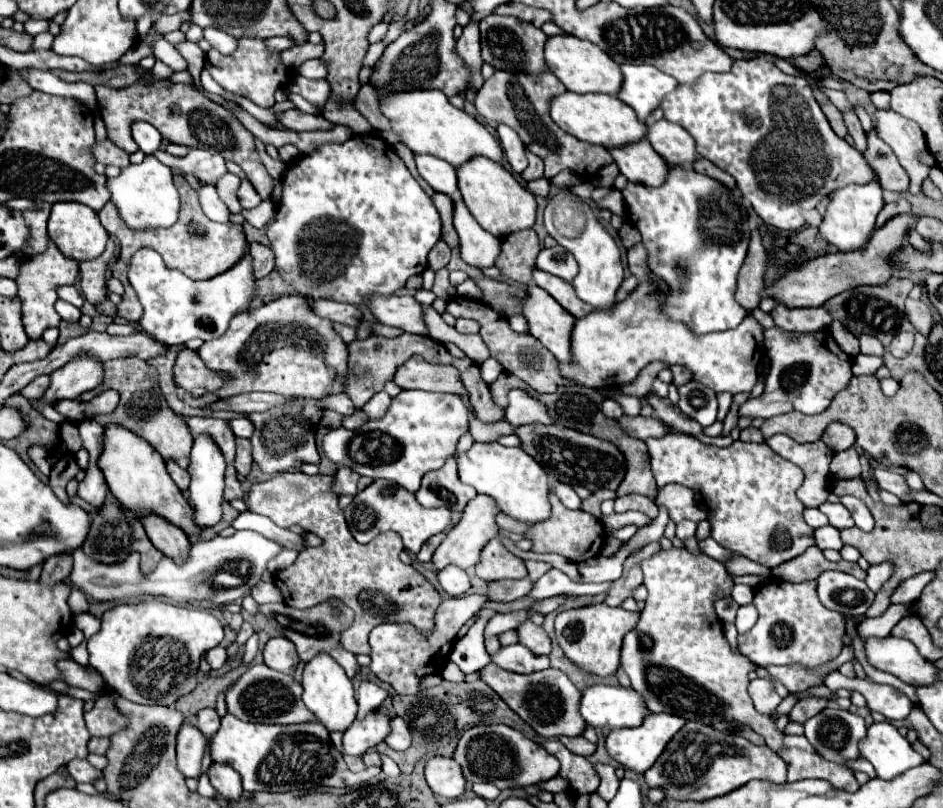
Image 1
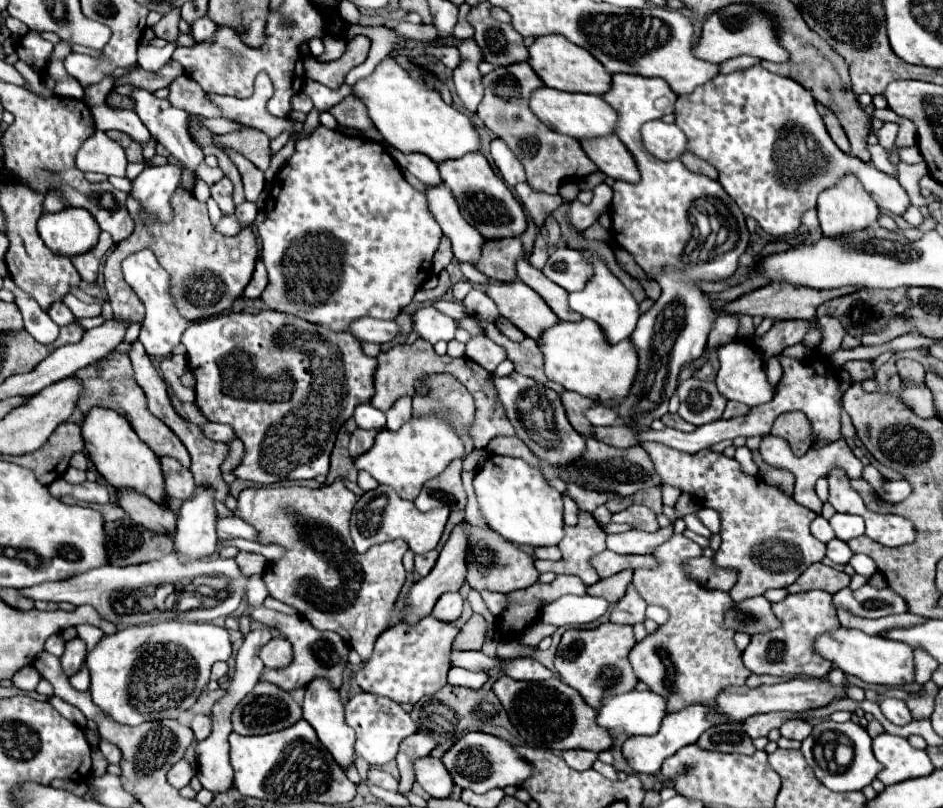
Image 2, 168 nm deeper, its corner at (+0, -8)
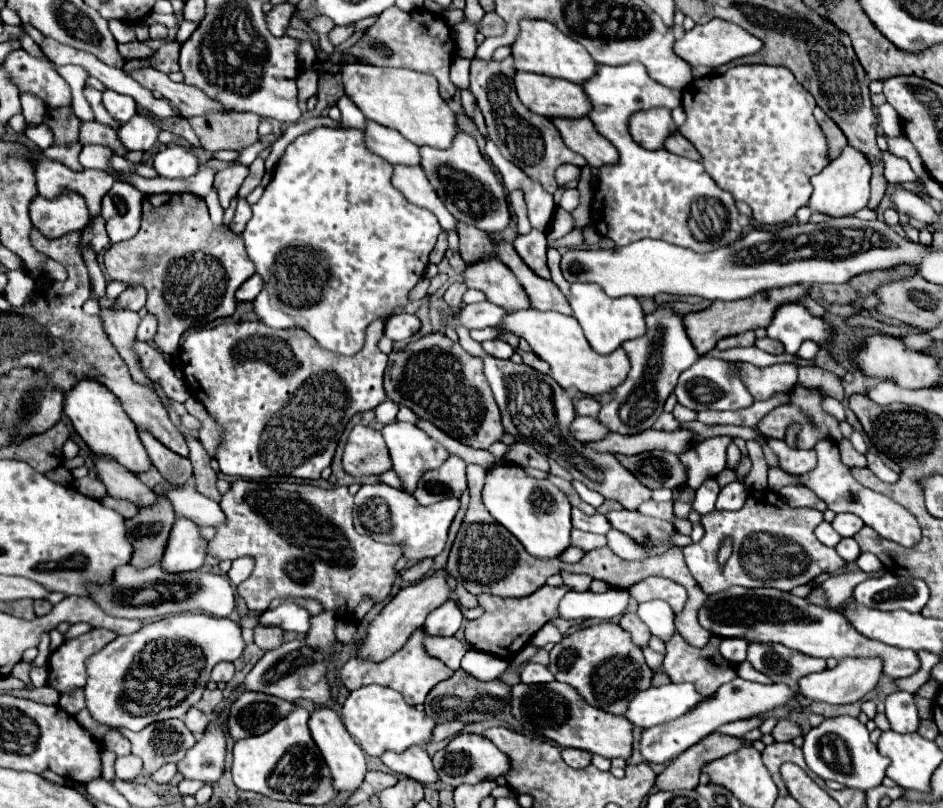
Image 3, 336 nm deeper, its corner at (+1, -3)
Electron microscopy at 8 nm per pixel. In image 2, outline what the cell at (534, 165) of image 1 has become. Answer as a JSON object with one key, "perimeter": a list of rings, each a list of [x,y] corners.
{"perimeter":[[[526,181],[518,183],[514,187],[516,197],[522,201],[524,209],[532,215],[534,223],[540,227],[546,213],[552,213],[556,207],[560,207],[564,203],[564,199],[560,195],[548,195],[544,191],[534,191]]]}

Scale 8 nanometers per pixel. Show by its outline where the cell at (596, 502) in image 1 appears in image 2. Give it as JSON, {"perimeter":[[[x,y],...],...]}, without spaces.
{"perimeter":[[[567,482],[567,492],[580,509],[592,513],[598,505],[606,504],[609,499],[613,498],[613,494],[599,493],[598,491],[588,491],[588,489],[580,489],[578,484]]]}

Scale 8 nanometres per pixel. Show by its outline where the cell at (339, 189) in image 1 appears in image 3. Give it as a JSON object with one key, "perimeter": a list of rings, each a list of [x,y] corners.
{"perimeter":[[[317,128],[291,142],[283,158],[275,166],[271,184],[265,188],[261,200],[255,206],[251,206],[251,210],[253,216],[243,232],[243,240],[249,258],[253,260],[257,272],[263,278],[263,290],[253,300],[253,310],[257,318],[271,328],[285,328],[285,330],[301,328],[309,336],[313,336],[323,350],[331,350],[343,356],[353,356],[363,348],[365,330],[373,320],[383,316],[383,312],[391,312],[391,308],[403,308],[407,304],[407,294],[423,278],[423,272],[429,264],[429,254],[437,242],[437,236],[443,230],[435,220],[435,214],[411,204],[395,186],[391,186],[391,164],[385,162],[381,156],[375,156],[373,152],[367,152],[367,148],[363,148],[363,132],[347,128]]]}

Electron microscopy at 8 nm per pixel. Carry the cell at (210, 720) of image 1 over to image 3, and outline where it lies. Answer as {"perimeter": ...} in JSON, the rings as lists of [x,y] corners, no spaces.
{"perimeter":[[[191,708],[191,710],[185,714],[183,722],[187,724],[187,728],[189,728],[195,736],[201,736],[201,734],[205,732],[207,724],[211,722],[211,718],[209,718],[207,714],[203,714],[199,708]]]}

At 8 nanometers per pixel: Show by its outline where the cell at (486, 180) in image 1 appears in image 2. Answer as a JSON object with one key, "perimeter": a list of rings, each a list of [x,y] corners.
{"perimeter":[[[466,153],[462,159],[442,161],[438,167],[444,185],[456,195],[462,215],[482,233],[484,239],[520,237],[526,231],[528,219],[524,207],[514,197],[512,189],[508,189],[506,183],[494,173],[482,153]]]}

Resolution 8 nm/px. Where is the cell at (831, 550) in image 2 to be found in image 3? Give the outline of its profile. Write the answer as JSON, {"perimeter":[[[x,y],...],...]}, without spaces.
{"perimeter":[[[843,538],[843,540],[837,544],[835,550],[837,550],[839,556],[843,556],[847,562],[857,560],[859,554],[861,554],[861,548],[859,548],[859,544],[857,544],[853,538]]]}

